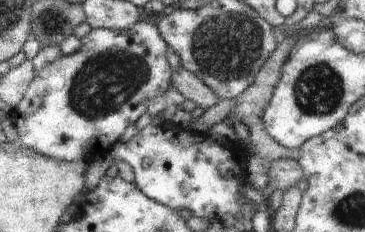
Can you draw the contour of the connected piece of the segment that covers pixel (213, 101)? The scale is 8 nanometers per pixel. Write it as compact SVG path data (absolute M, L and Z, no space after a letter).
M183 67L173 72L171 84L185 99L190 99L204 111L219 104L219 99L211 89L208 89L203 80L196 75L192 75L192 72Z

